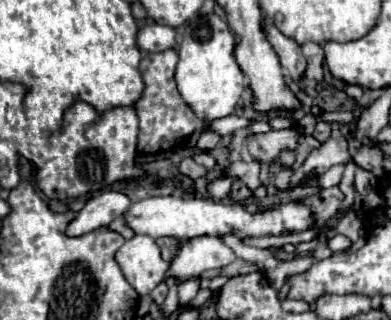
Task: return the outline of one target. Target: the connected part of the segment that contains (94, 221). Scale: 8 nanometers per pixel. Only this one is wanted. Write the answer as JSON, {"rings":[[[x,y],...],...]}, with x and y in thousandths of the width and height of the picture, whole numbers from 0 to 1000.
{"rings":[[[294,594],[263,600],[217,638],[217,650],[202,663],[202,675],[176,700],[171,731],[207,738],[207,731],[238,725],[258,706],[274,706],[274,700],[284,700],[284,688],[309,675],[335,638],[340,638],[335,619],[315,600],[294,600]]]}

